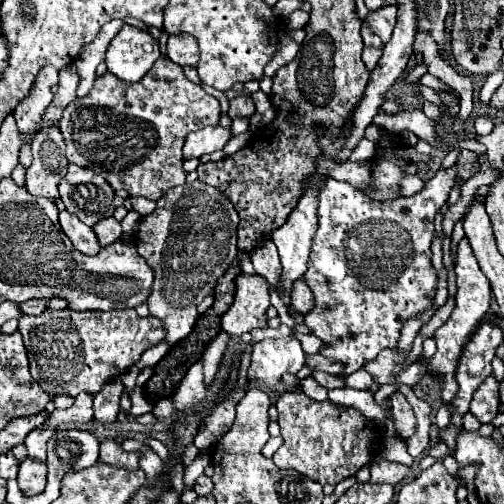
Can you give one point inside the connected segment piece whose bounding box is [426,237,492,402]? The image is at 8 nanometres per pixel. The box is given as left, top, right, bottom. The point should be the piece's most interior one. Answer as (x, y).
(473, 293)

